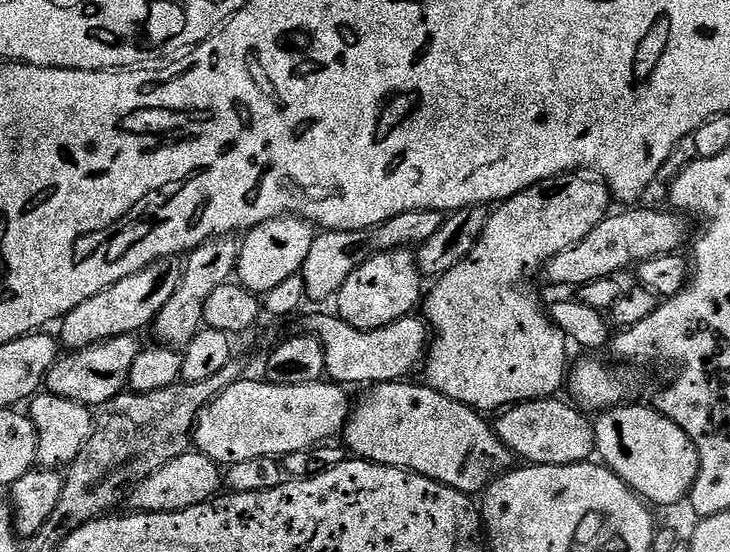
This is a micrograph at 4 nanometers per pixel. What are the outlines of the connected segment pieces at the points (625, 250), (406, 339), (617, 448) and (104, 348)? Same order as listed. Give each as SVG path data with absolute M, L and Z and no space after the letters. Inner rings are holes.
M640 206L629 207L632 208L629 212L613 211L602 222L598 222L598 226L594 226L594 230L590 230L590 234L586 234L586 238L582 238L582 242L578 242L578 246L574 246L570 250L562 250L562 254L558 254L553 260L548 261L546 276L548 272L549 282L552 284L565 284L566 287L572 288L572 290L578 290L584 284L594 282L598 278L615 277L620 274L616 272L622 271L623 268L635 269L636 265L646 262L650 258L658 258L671 252L679 253L683 249L680 247L684 243L686 243L685 245L689 243L690 232L688 236L687 224L689 221L683 215L672 210L655 212L652 208L636 207Z
M339 314L308 316L303 331L317 336L326 354L324 371L333 384L391 384L403 381L412 371L421 367L430 343L430 328L419 315L404 316L378 330L358 330L347 324Z
M625 402L615 408L601 411L597 415L600 417L595 417L596 452L599 459L605 468L609 468L614 475L622 478L622 482L626 482L629 488L649 505L687 501L700 473L700 459L694 442L690 442L687 434L669 416L663 416L662 413L656 411L655 407L643 408L640 404L632 403Z
M135 335L119 336L105 340L103 344L91 344L61 355L48 371L47 391L58 398L70 398L93 410L103 408L128 388L130 366L134 366L134 358L138 358L142 350L142 344L136 340L139 339Z

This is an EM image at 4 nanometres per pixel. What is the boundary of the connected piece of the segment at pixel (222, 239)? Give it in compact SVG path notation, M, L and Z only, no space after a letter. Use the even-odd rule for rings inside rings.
M215 236L202 246L187 253L186 263L182 268L180 285L174 290L174 298L162 306L162 310L150 325L150 332L156 335L155 343L166 348L183 349L194 339L204 324L206 298L218 290L218 286L229 283L236 270L236 259L240 253L240 244L232 236Z

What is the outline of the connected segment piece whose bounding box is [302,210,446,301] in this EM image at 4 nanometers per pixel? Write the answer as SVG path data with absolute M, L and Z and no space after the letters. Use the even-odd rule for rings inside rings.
M410 210L406 214L398 214L387 224L381 224L375 229L374 234L362 232L330 232L321 231L310 246L310 254L306 254L306 262L302 269L304 277L304 295L311 300L328 300L340 291L340 287L354 274L358 264L363 264L365 259L379 251L389 252L392 248L405 246L419 246L442 230L446 216L445 213L434 210Z

